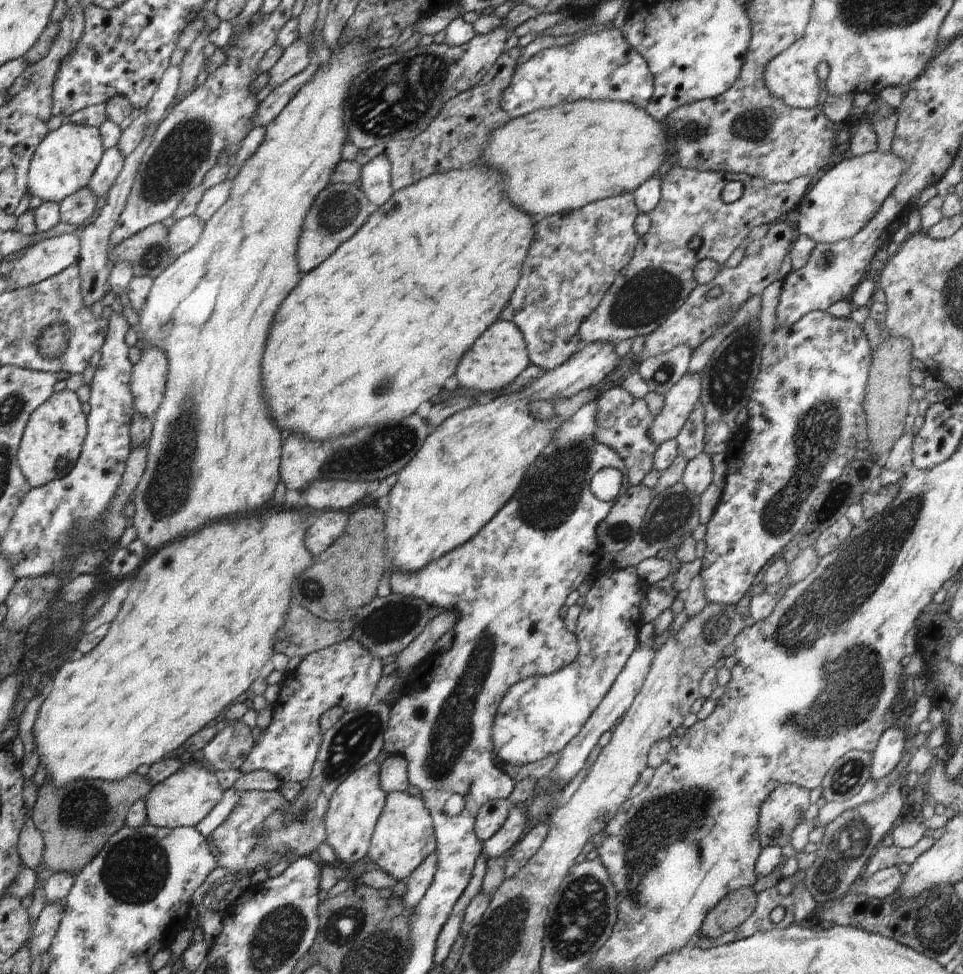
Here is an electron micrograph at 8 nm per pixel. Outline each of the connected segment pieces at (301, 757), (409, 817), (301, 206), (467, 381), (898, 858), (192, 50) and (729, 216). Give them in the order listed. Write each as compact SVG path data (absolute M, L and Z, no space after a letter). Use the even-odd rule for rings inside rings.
M352 639L305 656L298 668L280 683L278 699L271 704L271 723L262 730L240 772L266 770L281 782L306 780L316 762L319 746L325 743L327 733L319 726L322 714L332 707L342 707L345 711L366 708L382 678L384 663Z
M408 792L388 793L372 834L367 855L398 882L410 876L437 849L431 810L425 808L426 801L422 798L422 795L412 796Z
M344 36L338 38L338 44L334 48L330 48L331 55L328 62L320 64L318 72L314 74L314 78L310 78L298 90L298 92L290 99L290 102L282 109L282 112L266 126L264 141L256 152L246 160L239 169L238 175L231 180L232 190L227 200L222 204L214 216L205 222L204 230L200 240L188 252L181 254L162 272L160 276L153 279L153 285L146 297L146 304L137 314L138 324L134 328L144 336L144 340L148 340L154 348L161 348L166 354L166 362L168 362L168 377L165 384L165 391L162 404L156 411L153 418L153 430L148 441L148 456L146 460L146 472L142 475L136 490L133 492L132 502L135 506L135 514L130 519L134 525L137 538L140 539L148 549L160 550L162 546L170 544L172 540L180 539L182 534L190 534L198 531L201 527L216 522L216 520L224 520L224 516L244 516L246 512L252 514L256 510L262 510L270 500L273 502L274 490L278 486L279 464L281 459L281 448L285 433L283 433L274 418L270 418L268 414L268 404L264 402L262 396L262 388L260 388L260 360L262 360L262 352L264 352L264 344L266 344L266 336L268 336L268 328L270 322L280 306L280 300L284 300L292 290L294 284L298 286L302 280L303 273L296 266L296 251L298 250L298 238L302 234L302 224L304 218L312 206L312 202L316 200L316 196L332 183L332 170L342 162L342 151L345 144L350 141L350 136L344 128L342 115L344 114L344 100L348 98L348 90L350 84L356 76L360 76L368 66L372 66L373 60L371 54L377 49L366 50L364 42L360 38L342 42Z
M498 320L489 326L488 330L472 344L472 348L464 354L455 374L461 386L478 388L485 392L512 384L530 365L526 340L518 330L518 326L512 321Z
M924 835L924 838L911 847L900 848L896 845L890 847L880 847L876 854L872 856L866 867L863 868L861 877L862 880L868 880L872 874L876 874L878 870L891 866L900 866L900 864L914 864L915 860L921 854L924 854L931 846L934 846L935 841Z
M202 29L201 34L198 35L196 40L186 51L183 61L181 62L181 78L176 96L174 96L174 102L171 107L180 102L187 94L190 94L194 88L196 88L196 78L198 74L203 70L202 64L204 64L204 46L209 42L208 35L211 32L206 32Z
M673 163L673 168L668 170L666 176L664 176L664 178L661 180L662 194L660 200L658 201L658 206L656 206L652 212L649 212L651 220L650 229L648 232L646 232L646 234L638 239L632 260L628 262L628 266L626 266L626 268L623 268L620 271L620 274L618 274L616 280L614 280L613 284L608 289L608 292L606 292L606 296L602 298L600 304L596 307L596 310L580 325L580 328L578 328L578 340L580 340L581 343L578 351L582 350L585 346L588 346L588 344L592 344L592 342L610 342L610 344L612 344L612 342L618 343L619 341L622 341L626 338L634 338L634 336L646 336L651 332L654 332L658 326L662 326L662 324L666 322L667 316L670 316L673 312L676 312L676 310L678 310L678 308L680 308L680 306L686 302L690 292L692 292L692 290L696 288L696 285L698 285L698 282L696 282L696 280L694 280L694 276L692 276L692 272L694 272L694 268L696 268L696 264L698 264L698 262L700 262L702 259L710 259L714 260L714 262L718 262L718 265L720 266L722 264L724 265L726 260L730 258L732 252L734 252L734 250L740 246L740 243L748 236L754 227L760 226L760 224L772 225L775 222L774 220L778 220L780 216L784 216L784 214L796 208L799 200L808 192L808 187L810 187L814 181L817 181L827 171L827 169L828 167L824 168L824 170L820 170L814 179L812 176L805 176L795 178L794 180L791 180L787 183L771 183L767 180L760 180L759 178L748 176L746 173L699 171L684 168L678 164ZM731 180L738 180L738 182L742 184L743 194L737 201L733 203L726 203L722 199L721 194L722 190L724 190L724 186L726 186L726 184L728 184L728 182ZM694 236L698 236L702 240L702 244L698 250L692 250L689 248L689 243L692 238L694 238Z

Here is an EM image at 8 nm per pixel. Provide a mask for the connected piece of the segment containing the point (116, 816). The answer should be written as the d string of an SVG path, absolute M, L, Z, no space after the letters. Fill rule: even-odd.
M136 771L116 782L96 779L74 780L62 788L56 788L52 778L47 775L42 786L37 789L36 802L30 816L35 827L42 834L45 844L43 867L50 868L54 873L68 872L76 876L102 850L106 841L125 826L130 806L140 799L145 799L146 794L152 790L154 785L146 778L146 775L140 775Z

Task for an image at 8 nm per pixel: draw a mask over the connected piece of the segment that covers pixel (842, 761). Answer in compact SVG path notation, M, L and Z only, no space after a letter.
M851 750L832 764L822 779L821 802L850 800L868 782L871 772L872 753Z

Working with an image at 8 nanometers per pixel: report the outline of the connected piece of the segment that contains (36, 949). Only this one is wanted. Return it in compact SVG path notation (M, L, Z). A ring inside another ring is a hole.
M62 902L46 904L35 923L32 923L32 935L28 945L32 958L42 956L44 952L48 952L50 949L65 909L61 904Z

